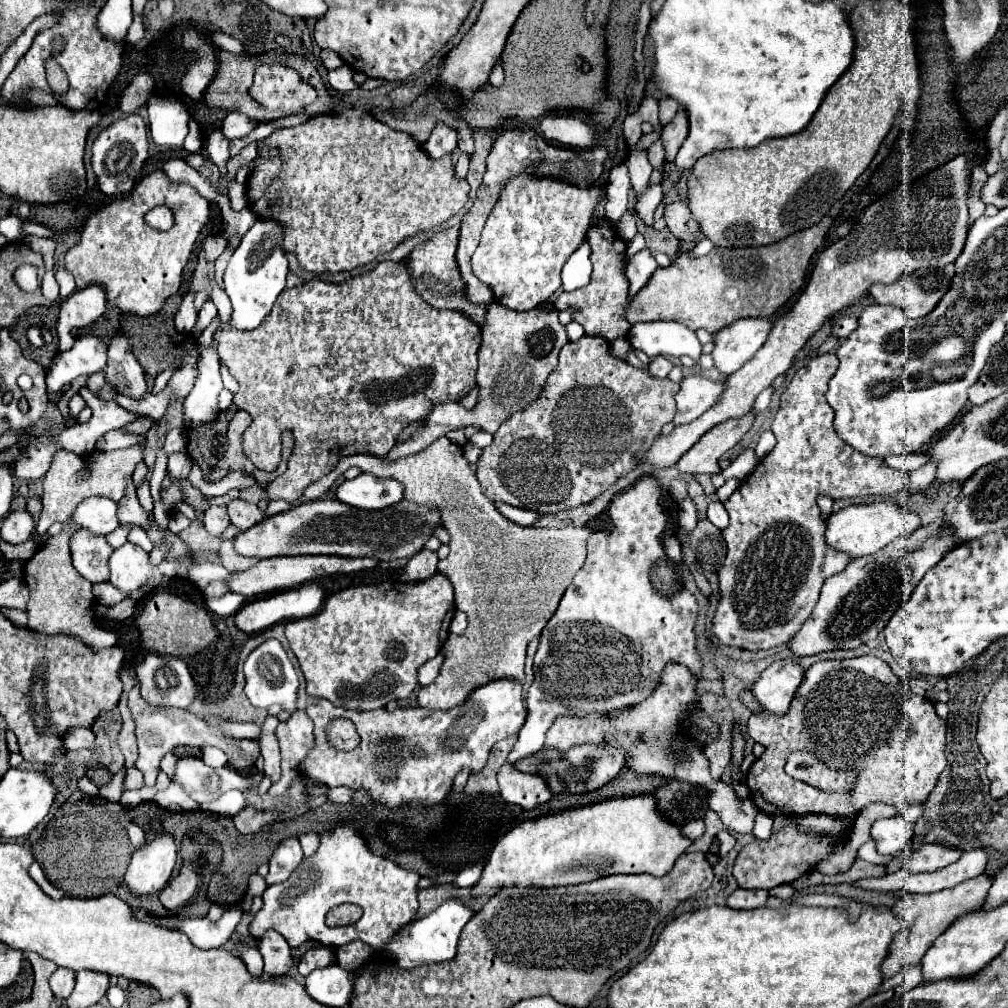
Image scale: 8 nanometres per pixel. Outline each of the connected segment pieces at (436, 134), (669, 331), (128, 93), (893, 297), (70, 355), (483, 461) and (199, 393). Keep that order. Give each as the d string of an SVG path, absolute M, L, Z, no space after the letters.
M438 124L430 136L430 140L422 146L422 150L430 156L430 158L442 158L444 154L452 154L458 146L458 138L456 132L452 128L448 128L446 124Z
M640 322L634 324L628 332L628 342L646 352L648 356L692 356L698 360L702 354L702 344L696 338L696 332L692 332L682 322Z
M138 74L132 84L124 90L122 98L120 98L120 110L124 114L136 112L140 106L146 104L146 100L152 96L152 88L154 88L154 80L150 74Z
M948 264L948 266L942 266L942 268L920 268L914 274L902 276L894 284L874 284L870 288L870 294L878 304L898 306L908 318L922 318L922 316L930 314L938 306L942 296L950 290L954 274L956 274L954 264Z
M92 336L76 338L74 346L68 352L60 352L46 374L48 392L60 392L66 382L72 382L78 376L98 372L106 366L106 344Z
M584 334L578 342L568 342L562 348L560 364L550 374L542 396L528 408L514 414L494 434L492 446L484 448L476 464L478 480L482 482L488 498L516 508L534 510L538 514L556 514L590 504L618 478L642 462L662 426L672 422L676 414L676 392L678 384L670 382L668 378L652 378L646 370L614 358L608 352L608 342L602 336Z
M214 344L200 352L198 358L200 366L200 376L198 382L194 384L192 392L184 400L184 426L194 428L204 422L212 422L212 418L218 416L218 392L224 388L222 386L222 376L220 376L220 366L218 358L214 352Z

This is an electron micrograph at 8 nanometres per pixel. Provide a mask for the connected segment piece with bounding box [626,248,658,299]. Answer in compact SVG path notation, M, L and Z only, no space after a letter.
M644 248L640 250L636 256L628 258L626 262L626 276L629 282L629 299L638 294L650 280L650 276L654 274L654 270L658 268L656 260L652 258L652 254Z

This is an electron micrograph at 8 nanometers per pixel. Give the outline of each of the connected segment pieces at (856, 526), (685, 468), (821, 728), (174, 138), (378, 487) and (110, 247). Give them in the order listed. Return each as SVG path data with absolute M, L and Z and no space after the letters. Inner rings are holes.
M894 500L886 502L872 502L872 504L850 504L842 508L836 514L828 516L828 530L826 530L826 542L850 554L852 558L874 554L874 550L884 548L886 544L894 542L894 538L902 538L912 534L916 528L920 528L920 516L904 506L900 506Z
M752 410L744 414L742 418L730 418L720 422L718 426L710 428L680 460L678 468L680 472L690 472L690 474L718 474L720 466L718 460L724 452L734 448L744 434L752 428L754 424L754 414Z
M860 656L850 660L824 660L816 662L806 670L806 680L798 688L790 710L782 716L772 712L754 714L748 720L748 736L760 742L766 750L752 764L746 774L746 784L750 788L750 798L760 812L766 814L844 814L846 810L862 810L866 804L884 802L902 810L908 804L918 804L928 798L934 790L940 772L946 768L946 724L938 718L934 704L924 696L916 696L908 690L904 682L900 682L890 666L876 656ZM794 750L814 750L822 762L830 762L830 766L854 766L854 762L862 762L866 770L862 778L858 778L858 786L850 794L830 794L822 790L814 790L800 780L790 778L784 772L786 758Z
M152 96L148 102L152 140L160 146L182 146L188 134L190 114L178 98Z
M360 474L354 480L344 480L336 490L336 498L362 510L382 510L404 498L404 484L392 478Z
M156 170L148 176L144 176L134 190L124 196L118 198L114 202L110 202L106 208L94 212L84 230L82 230L82 238L80 242L68 250L66 254L66 268L74 274L76 278L76 288L86 288L90 284L98 284L106 290L106 298L112 306L118 306L122 312L134 312L140 316L150 316L154 312L158 312L162 308L162 304L166 302L168 296L176 294L182 282L182 270L194 250L194 244L200 236L202 226L209 221L210 204L206 198L202 198L190 184L186 182L170 182L168 176L162 170ZM154 206L168 206L174 214L174 226L166 232L148 228L148 224L144 222L144 214L148 210L152 210Z

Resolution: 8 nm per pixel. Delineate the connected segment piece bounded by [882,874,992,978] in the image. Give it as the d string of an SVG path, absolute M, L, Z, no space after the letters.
M980 874L976 878L968 878L966 882L960 882L954 888L948 890L940 890L936 894L922 894L922 896L914 896L910 900L898 900L894 904L894 914L898 914L898 918L902 918L906 922L906 926L910 928L910 932L900 932L896 934L892 946L890 946L890 956L886 958L886 962L882 964L882 974L884 978L894 978L900 970L904 970L910 964L918 964L922 960L922 956L926 954L926 950L932 946L932 942L964 912L972 912L982 908L988 890L992 886L992 878L988 874Z

